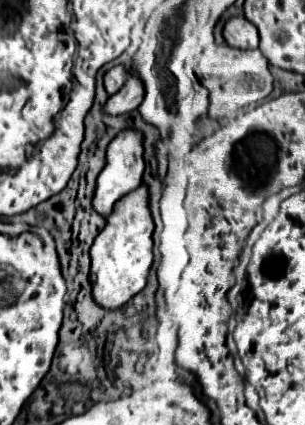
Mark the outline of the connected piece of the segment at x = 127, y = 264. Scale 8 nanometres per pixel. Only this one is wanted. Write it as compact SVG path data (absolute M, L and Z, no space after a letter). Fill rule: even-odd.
M142 183L140 187L116 201L112 213L106 217L106 227L96 237L90 249L90 283L98 305L106 309L118 309L118 305L124 305L126 301L130 301L130 297L144 289L150 265L154 261L152 231L154 221L148 205L148 185Z

